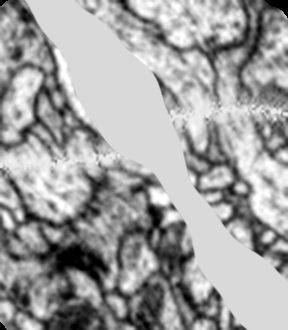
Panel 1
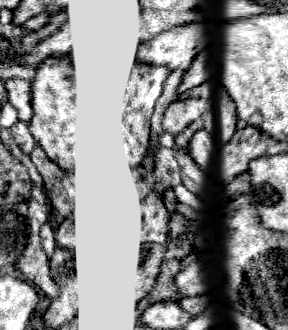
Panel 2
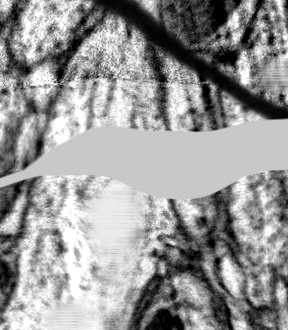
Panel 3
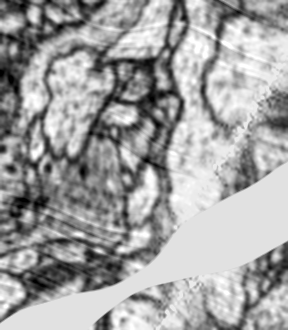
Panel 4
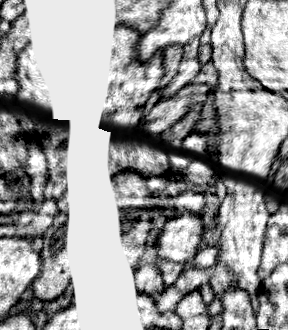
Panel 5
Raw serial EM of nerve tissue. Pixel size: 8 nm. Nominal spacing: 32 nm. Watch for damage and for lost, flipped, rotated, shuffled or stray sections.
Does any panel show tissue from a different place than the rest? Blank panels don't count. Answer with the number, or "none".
3

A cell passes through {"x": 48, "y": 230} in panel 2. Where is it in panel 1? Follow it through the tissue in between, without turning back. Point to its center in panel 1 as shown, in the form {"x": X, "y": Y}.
{"x": 119, "y": 304}

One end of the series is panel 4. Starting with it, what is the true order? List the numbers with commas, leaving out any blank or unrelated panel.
4, 5, 1, 2

